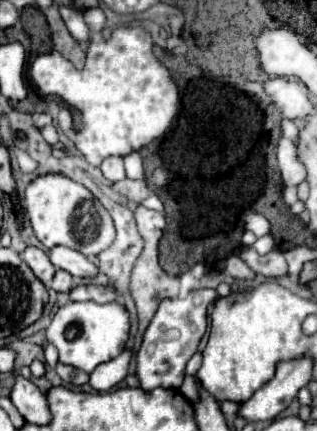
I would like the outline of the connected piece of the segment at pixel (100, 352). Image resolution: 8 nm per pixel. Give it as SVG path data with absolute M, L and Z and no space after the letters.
M69 301L55 313L51 325L47 327L47 341L59 349L59 361L73 365L91 373L97 365L115 359L127 343L129 337L129 313L127 309L113 301L99 305L93 301Z

